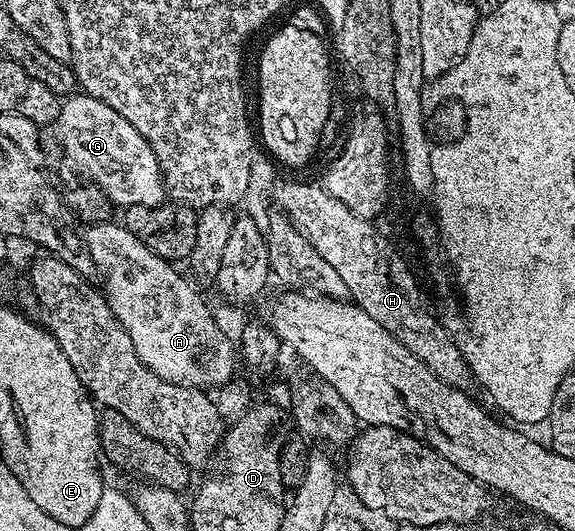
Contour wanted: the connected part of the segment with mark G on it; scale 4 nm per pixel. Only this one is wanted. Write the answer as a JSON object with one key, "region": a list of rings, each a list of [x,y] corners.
{"region":[[[73,93],[61,102],[54,127],[55,130],[60,130],[60,143],[64,146],[65,153],[72,158],[71,166],[78,169],[81,176],[96,183],[98,189],[102,189],[102,193],[106,193],[106,197],[117,208],[123,209],[134,205],[158,207],[165,202],[164,175],[160,171],[158,157],[154,157],[154,149],[150,149],[146,137],[142,137],[142,133],[138,133],[138,129],[134,129],[134,125],[130,125],[130,121],[126,121],[122,113],[114,113],[110,105],[94,97]]]}

